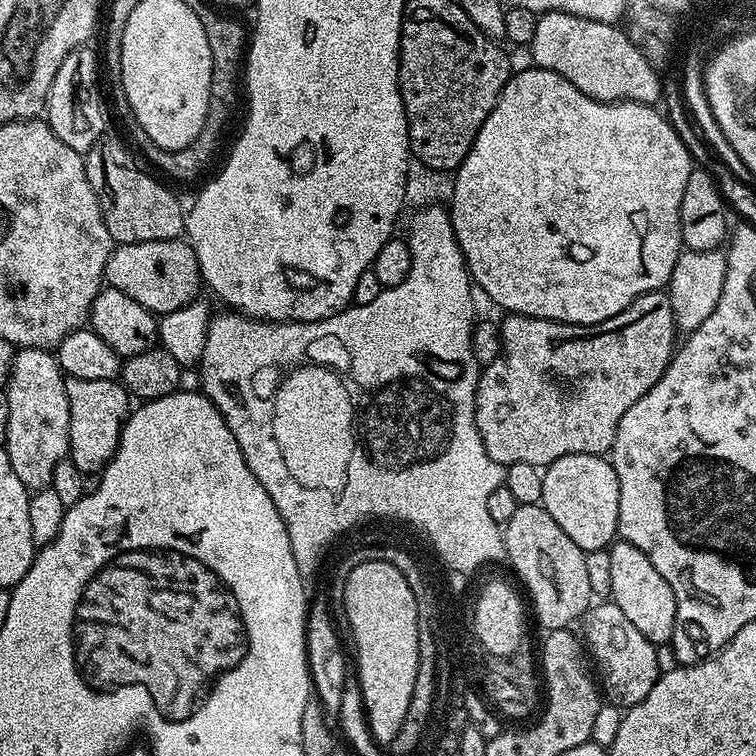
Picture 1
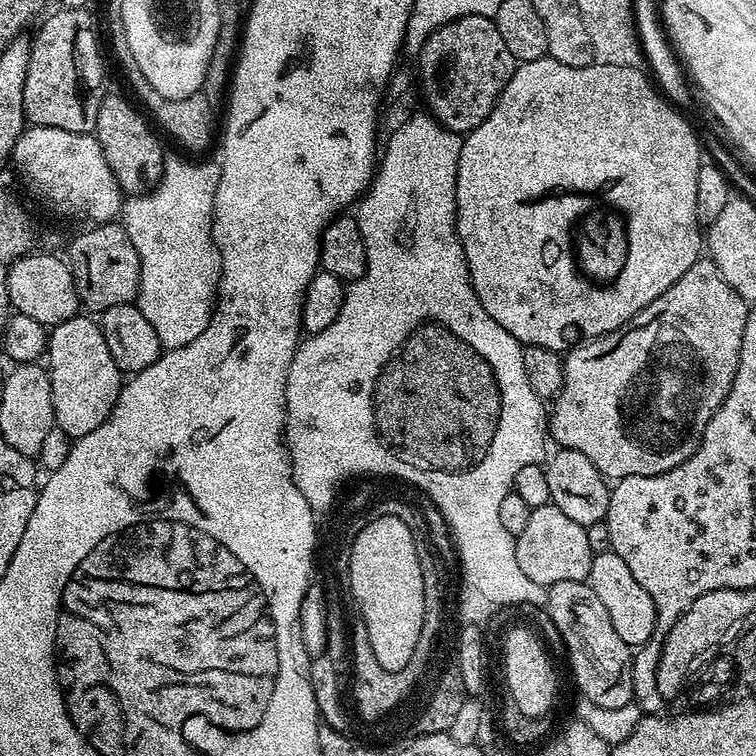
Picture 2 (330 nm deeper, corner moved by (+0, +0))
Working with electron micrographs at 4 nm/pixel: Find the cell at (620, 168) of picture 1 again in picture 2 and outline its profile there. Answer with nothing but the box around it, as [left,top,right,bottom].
[456,55,702,354]

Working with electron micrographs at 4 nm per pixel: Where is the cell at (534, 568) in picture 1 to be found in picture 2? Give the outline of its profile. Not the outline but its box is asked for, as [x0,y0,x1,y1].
[516,502,593,586]

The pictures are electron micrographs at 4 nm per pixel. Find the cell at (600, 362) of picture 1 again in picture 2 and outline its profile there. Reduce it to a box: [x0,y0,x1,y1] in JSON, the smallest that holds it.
[546,258,749,482]

